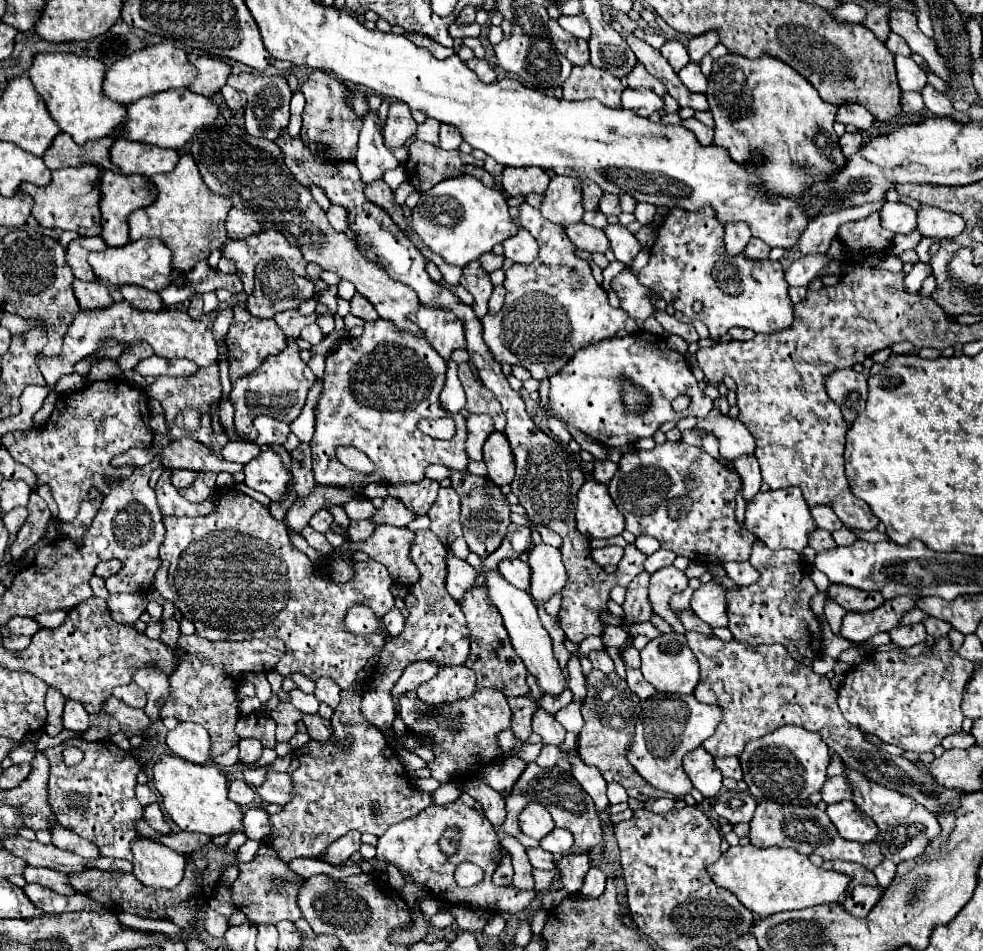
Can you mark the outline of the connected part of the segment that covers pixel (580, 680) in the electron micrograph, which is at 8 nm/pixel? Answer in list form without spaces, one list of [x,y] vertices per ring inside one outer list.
[[[576,656],[570,658],[568,662],[568,688],[572,690],[574,694],[574,700],[582,702],[586,698],[586,686],[584,686],[584,674],[582,674],[582,668],[580,668],[580,662]]]

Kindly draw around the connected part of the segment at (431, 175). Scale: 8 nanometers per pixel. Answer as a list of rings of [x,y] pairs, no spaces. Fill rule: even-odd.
[[[416,140],[410,146],[410,156],[404,164],[408,182],[418,192],[428,192],[432,186],[446,178],[466,174],[466,164],[460,160],[460,152],[444,152],[442,148],[434,148],[426,142]]]

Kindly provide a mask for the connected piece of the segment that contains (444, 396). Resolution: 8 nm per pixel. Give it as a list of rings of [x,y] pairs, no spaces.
[[[448,362],[448,378],[446,378],[446,386],[440,394],[440,404],[444,410],[448,412],[460,412],[464,408],[464,402],[466,402],[466,396],[464,396],[464,388],[458,380],[458,366],[456,362]]]

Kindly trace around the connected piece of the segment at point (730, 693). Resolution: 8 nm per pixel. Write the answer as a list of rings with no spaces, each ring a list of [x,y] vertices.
[[[686,632],[686,640],[700,662],[700,682],[694,692],[696,700],[718,704],[724,712],[714,736],[702,744],[702,748],[712,756],[738,756],[746,742],[774,732],[784,724],[796,724],[810,732],[818,732],[848,766],[860,770],[866,774],[866,778],[914,798],[930,812],[936,812],[940,804],[958,806],[960,790],[936,786],[930,774],[916,770],[910,760],[892,756],[886,750],[870,744],[858,726],[846,722],[838,710],[838,694],[832,690],[830,680],[826,676],[814,674],[812,668],[806,668],[804,664],[798,664],[784,646],[748,646],[736,640],[724,642],[716,636],[702,636],[696,632]]]

